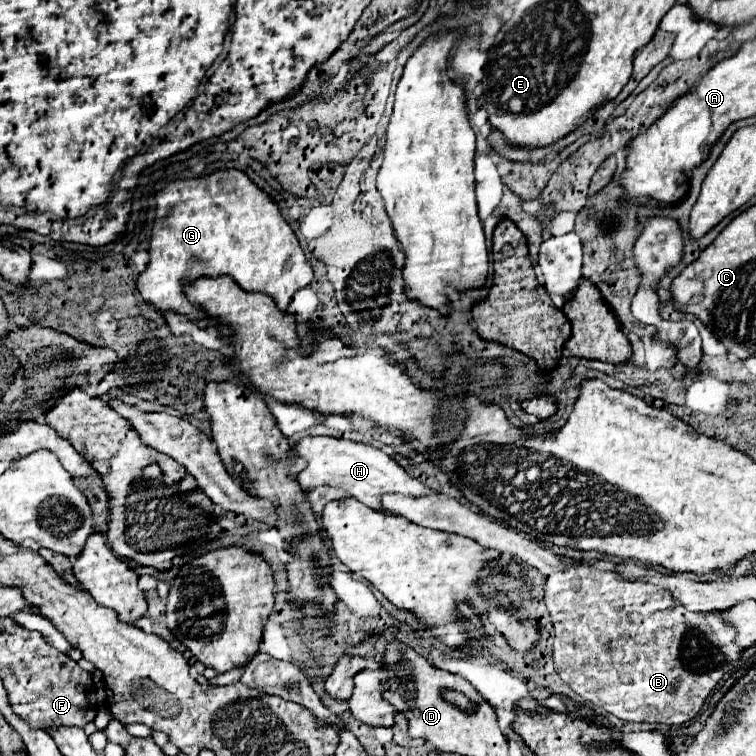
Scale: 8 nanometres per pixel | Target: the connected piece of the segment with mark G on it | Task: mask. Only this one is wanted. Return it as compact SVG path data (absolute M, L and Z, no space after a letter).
M235 168L215 170L201 178L177 178L155 194L159 216L151 228L149 240L149 264L139 274L137 288L145 302L155 310L175 310L191 320L205 320L207 316L195 304L187 302L181 286L197 276L221 276L229 274L243 290L269 294L281 310L287 310L293 294L313 280L311 264L307 262L299 240L287 220L281 216L279 204L263 192L245 172Z

